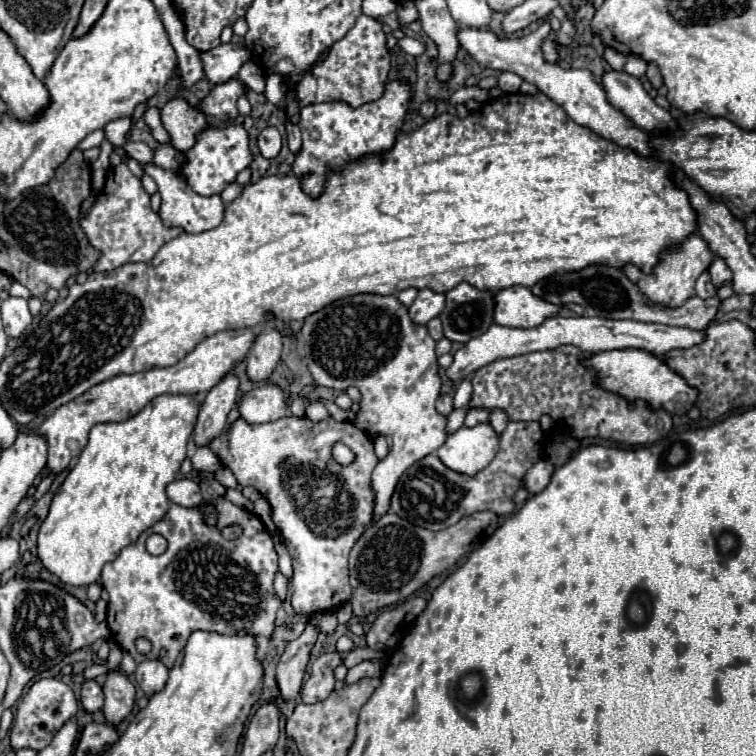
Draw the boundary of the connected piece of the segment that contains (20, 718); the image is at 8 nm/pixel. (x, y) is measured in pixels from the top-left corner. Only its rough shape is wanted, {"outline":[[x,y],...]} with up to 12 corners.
{"outline":[[42,678],[18,702],[12,750],[46,748],[76,716],[70,686]]}

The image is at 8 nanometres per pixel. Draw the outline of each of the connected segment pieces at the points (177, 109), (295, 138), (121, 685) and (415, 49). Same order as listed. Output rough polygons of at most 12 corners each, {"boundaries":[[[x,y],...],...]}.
{"boundaries":[[[180,96],[162,108],[170,144],[186,152],[208,126],[206,116]],[[286,118],[288,146],[298,154],[300,144],[300,128]],[[106,674],[106,720],[122,722],[134,708],[134,684],[126,674]],[[404,36],[398,46],[412,56],[424,52],[424,44]]]}

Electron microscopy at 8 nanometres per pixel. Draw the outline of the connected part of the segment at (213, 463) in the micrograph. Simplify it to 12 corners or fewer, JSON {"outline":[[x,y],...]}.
{"outline":[[207,446],[191,457],[197,472],[215,472],[219,458]]}

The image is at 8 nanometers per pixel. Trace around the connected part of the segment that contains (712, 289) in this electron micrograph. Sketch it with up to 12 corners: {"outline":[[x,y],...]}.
{"outline":[[702,272],[696,280],[696,294],[700,298],[712,298],[716,286],[708,272]]}

